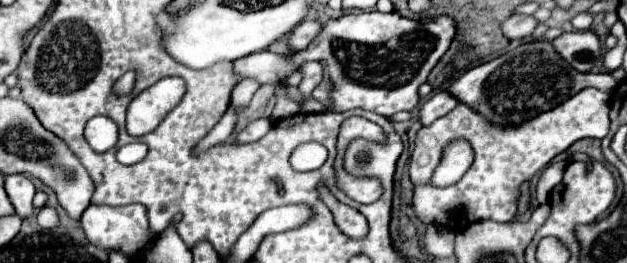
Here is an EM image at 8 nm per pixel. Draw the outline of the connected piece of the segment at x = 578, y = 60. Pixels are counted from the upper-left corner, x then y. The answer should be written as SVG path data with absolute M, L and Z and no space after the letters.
M592 31L562 33L552 41L556 53L578 71L590 71L602 57L600 39Z

